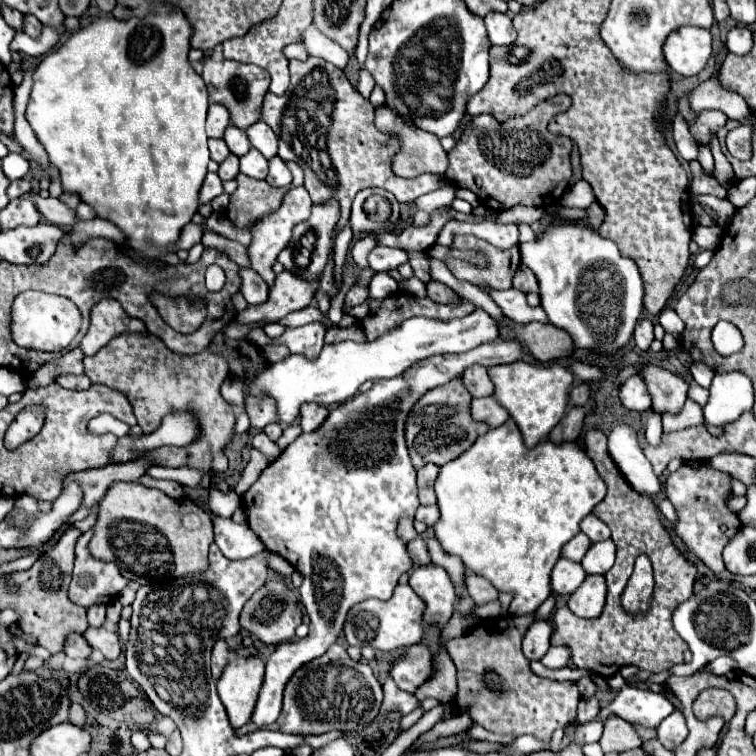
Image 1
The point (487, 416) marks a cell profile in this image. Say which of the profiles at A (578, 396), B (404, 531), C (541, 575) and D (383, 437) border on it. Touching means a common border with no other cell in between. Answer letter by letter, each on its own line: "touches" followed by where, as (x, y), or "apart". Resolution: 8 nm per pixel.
A: apart
B: apart
C: touches (500, 425)
D: apart

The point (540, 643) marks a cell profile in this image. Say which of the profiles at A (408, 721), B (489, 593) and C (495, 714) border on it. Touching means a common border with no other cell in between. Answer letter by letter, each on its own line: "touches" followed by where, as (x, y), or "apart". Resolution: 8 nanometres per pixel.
A: apart
B: apart
C: touches (521, 643)

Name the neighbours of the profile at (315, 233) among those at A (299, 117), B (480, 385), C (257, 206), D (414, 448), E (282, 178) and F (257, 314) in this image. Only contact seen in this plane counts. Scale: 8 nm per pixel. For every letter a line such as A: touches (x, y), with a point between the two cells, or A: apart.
A: touches (338, 217)
B: apart
C: apart
D: apart
E: apart
F: touches (300, 277)

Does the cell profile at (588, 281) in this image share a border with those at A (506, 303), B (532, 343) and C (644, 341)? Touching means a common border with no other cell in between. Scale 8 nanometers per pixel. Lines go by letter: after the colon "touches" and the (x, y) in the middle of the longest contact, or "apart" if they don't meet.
A: touches (544, 312)
B: touches (564, 330)
C: touches (635, 325)

